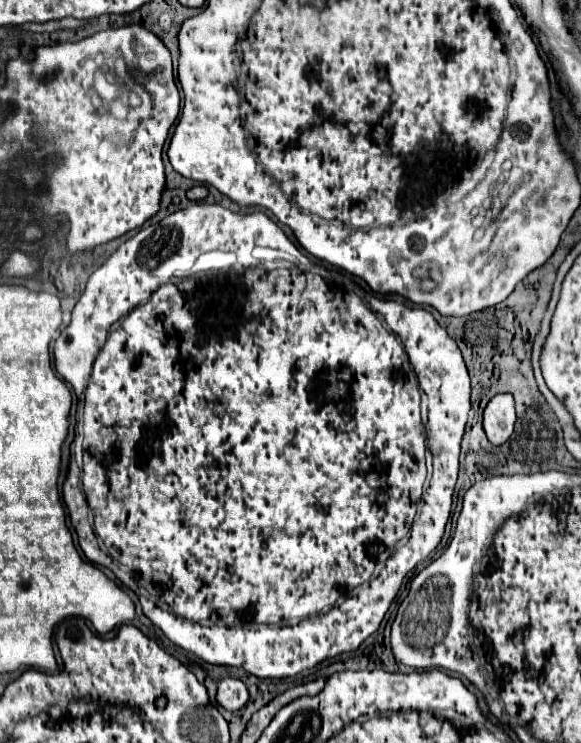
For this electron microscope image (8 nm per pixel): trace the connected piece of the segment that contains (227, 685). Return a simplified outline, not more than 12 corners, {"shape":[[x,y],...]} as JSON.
{"shape":[[219,681],[217,701],[227,711],[237,711],[249,701],[243,681]]}

